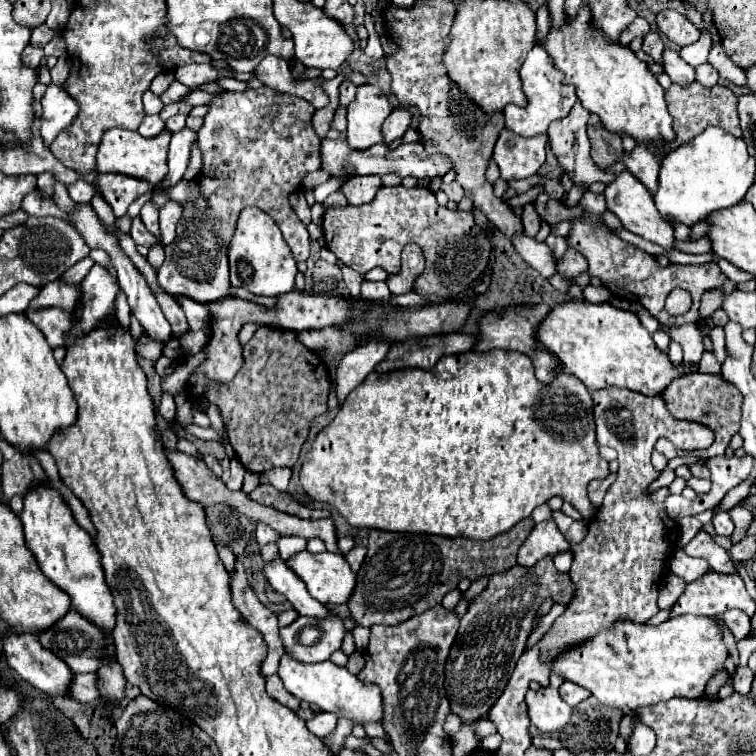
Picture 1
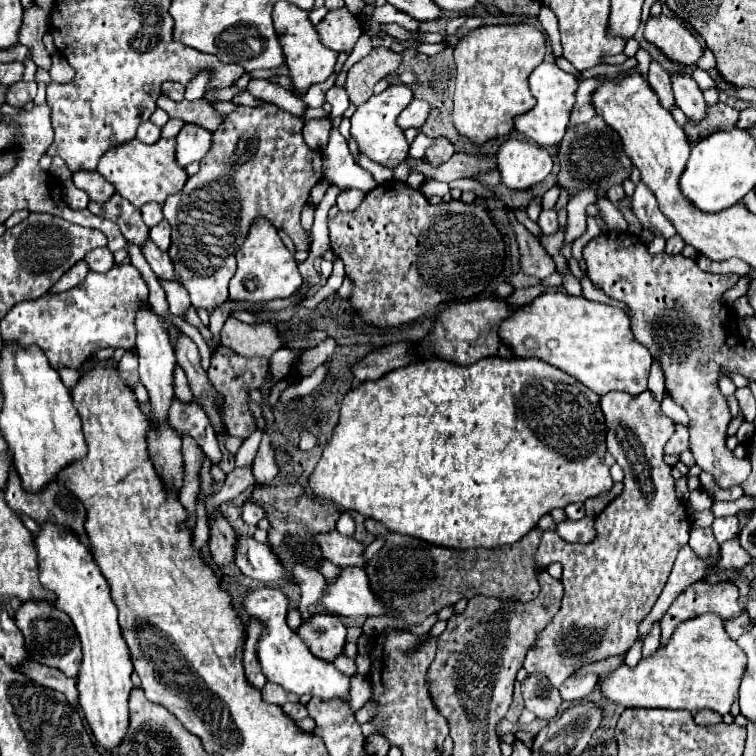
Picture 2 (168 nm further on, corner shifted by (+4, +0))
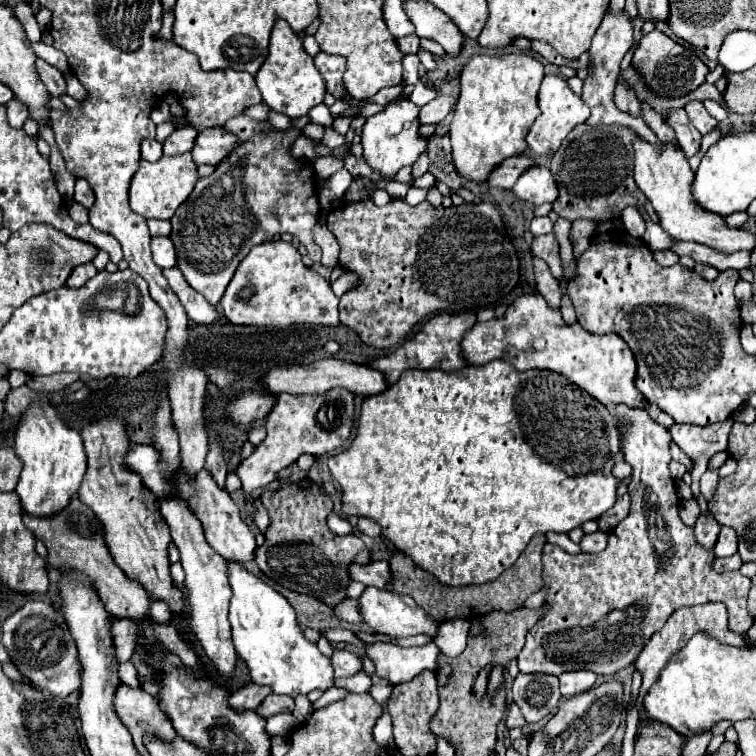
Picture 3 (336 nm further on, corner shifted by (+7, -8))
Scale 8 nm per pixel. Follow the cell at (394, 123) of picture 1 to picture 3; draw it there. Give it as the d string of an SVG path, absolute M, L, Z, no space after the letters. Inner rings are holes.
M443 94L443 96L435 98L433 102L425 104L421 108L421 114L419 114L421 124L439 124L453 110L455 102L457 102L457 98L453 98L449 94Z

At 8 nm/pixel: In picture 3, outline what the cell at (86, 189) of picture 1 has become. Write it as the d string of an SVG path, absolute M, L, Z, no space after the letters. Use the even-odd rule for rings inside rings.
M71 202L71 204L67 206L67 210L69 210L69 216L71 216L75 222L79 222L79 224L89 222L89 210L83 208L79 202Z

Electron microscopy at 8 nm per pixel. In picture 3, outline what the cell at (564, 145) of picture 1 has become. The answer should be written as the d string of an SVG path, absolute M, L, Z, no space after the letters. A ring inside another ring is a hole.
M607 12L597 34L593 36L593 44L589 48L589 76L585 80L583 86L583 102L591 108L591 116L587 120L589 126L601 126L601 124L625 124L637 132L645 140L654 144L658 149L662 148L662 143L656 134L647 126L643 118L633 118L621 110L617 110L615 102L613 102L613 92L617 86L617 78L619 78L619 66L623 56L627 54L627 50L633 46L633 26L631 20L627 18L625 12L621 14L611 14Z

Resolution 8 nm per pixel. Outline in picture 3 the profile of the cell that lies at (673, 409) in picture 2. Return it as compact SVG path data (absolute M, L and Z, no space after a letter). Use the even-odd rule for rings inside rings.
M733 418L725 422L715 422L711 426L687 426L687 424L673 424L669 434L673 442L697 464L697 472L691 472L693 480L699 480L707 470L707 462L715 452L727 450L727 436L731 432Z

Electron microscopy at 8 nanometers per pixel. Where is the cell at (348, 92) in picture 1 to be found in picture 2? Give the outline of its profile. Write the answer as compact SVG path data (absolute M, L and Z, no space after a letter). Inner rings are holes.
M374 48L364 60L354 64L348 70L344 90L350 96L350 102L360 106L372 96L372 88L378 80L392 74L400 66L400 56L386 48Z

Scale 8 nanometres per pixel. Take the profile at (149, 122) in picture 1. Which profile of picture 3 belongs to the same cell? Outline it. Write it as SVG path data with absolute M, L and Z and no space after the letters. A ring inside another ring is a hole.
M145 140L141 144L141 156L147 162L155 162L155 160L159 160L163 156L163 146L157 140Z

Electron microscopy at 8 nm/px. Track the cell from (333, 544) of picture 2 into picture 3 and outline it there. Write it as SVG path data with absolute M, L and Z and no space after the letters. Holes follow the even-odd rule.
M385 560L371 562L367 566L353 564L353 566L349 566L349 574L367 586L375 586L375 588L383 588L383 590L391 584L391 568L389 568L389 562L385 562Z

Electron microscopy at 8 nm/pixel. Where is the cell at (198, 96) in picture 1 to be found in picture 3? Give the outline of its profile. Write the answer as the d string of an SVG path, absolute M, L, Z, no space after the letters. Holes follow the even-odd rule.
M271 110L271 116L269 116L269 122L271 122L275 128L279 128L279 130L287 130L287 128L293 126L293 120L291 120L289 116L279 114L279 112L273 112L273 110Z

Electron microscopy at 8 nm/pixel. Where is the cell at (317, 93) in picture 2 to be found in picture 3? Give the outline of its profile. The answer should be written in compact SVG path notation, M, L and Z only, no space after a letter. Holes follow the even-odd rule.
M319 104L317 108L313 108L313 110L309 112L309 116L311 116L311 120L313 120L315 124L321 124L321 126L325 126L325 128L331 128L331 126L333 126L333 116L331 116L331 112L329 112L329 108L327 108L325 104Z

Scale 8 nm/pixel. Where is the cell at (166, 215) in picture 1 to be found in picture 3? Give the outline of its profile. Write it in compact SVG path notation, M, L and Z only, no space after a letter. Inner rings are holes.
M165 236L153 238L153 240L151 240L151 250L153 250L153 260L155 260L155 264L157 264L161 270L177 266L175 248L173 248L173 244L171 244L169 238L165 238Z

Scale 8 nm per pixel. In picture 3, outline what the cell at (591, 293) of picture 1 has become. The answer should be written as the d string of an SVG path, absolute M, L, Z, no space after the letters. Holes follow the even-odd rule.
M561 280L561 288L563 288L563 292L565 292L565 296L563 296L563 304L561 304L563 320L565 320L567 324L575 324L575 322L577 322L577 318L575 318L575 310L573 310L573 306L571 306L571 302L569 302L567 288L565 288L565 282L563 282L563 280Z

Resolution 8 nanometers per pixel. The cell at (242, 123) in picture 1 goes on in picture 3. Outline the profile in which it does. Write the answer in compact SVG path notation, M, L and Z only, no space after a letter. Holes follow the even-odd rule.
M297 128L289 130L277 130L271 132L269 136L265 134L255 134L251 140L243 142L229 158L225 158L217 170L207 176L199 178L195 190L183 202L175 216L171 218L171 242L175 244L177 250L177 260L179 260L179 270L187 284L195 288L199 294L203 294L211 304L219 304L231 276L235 274L239 262L249 254L249 250L261 242L271 240L277 234L291 234L295 236L301 244L307 246L309 258L317 262L317 252L319 252L319 262L321 262L321 248L313 240L313 226L317 224L319 216L319 202L317 202L317 192L315 192L315 172L309 164L297 162L291 156L291 144L301 132Z

